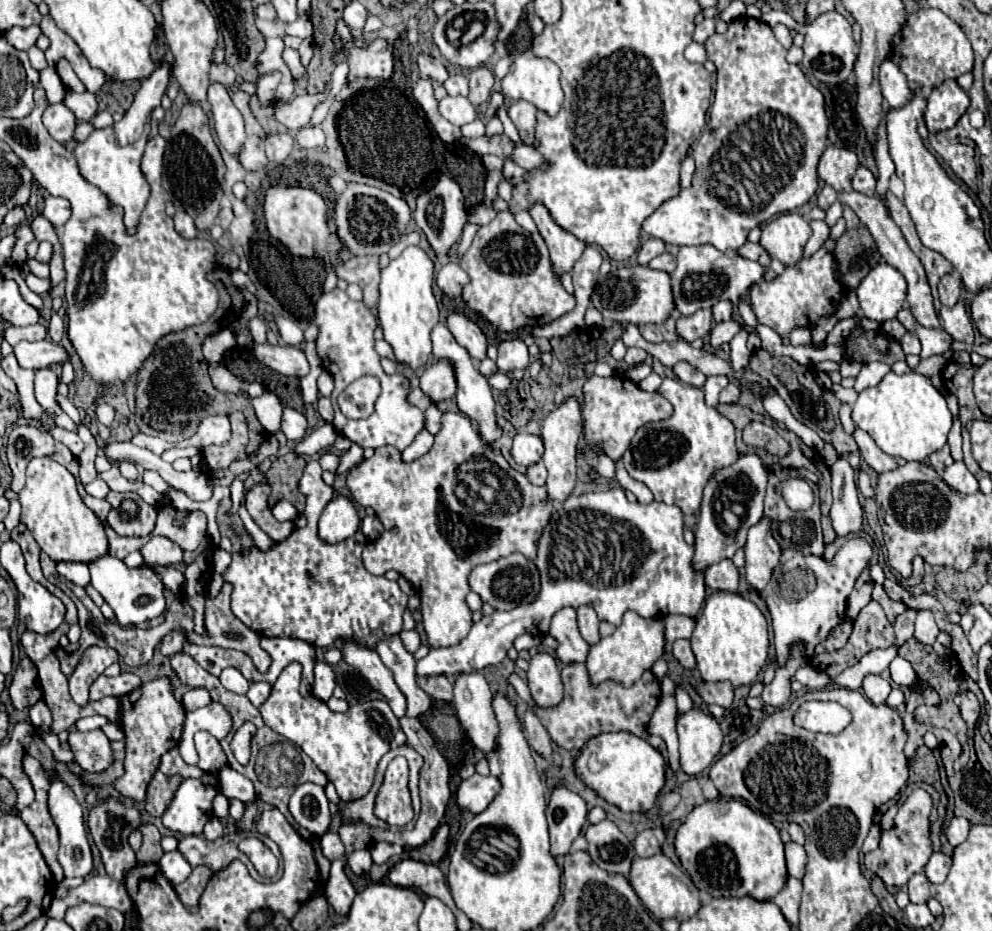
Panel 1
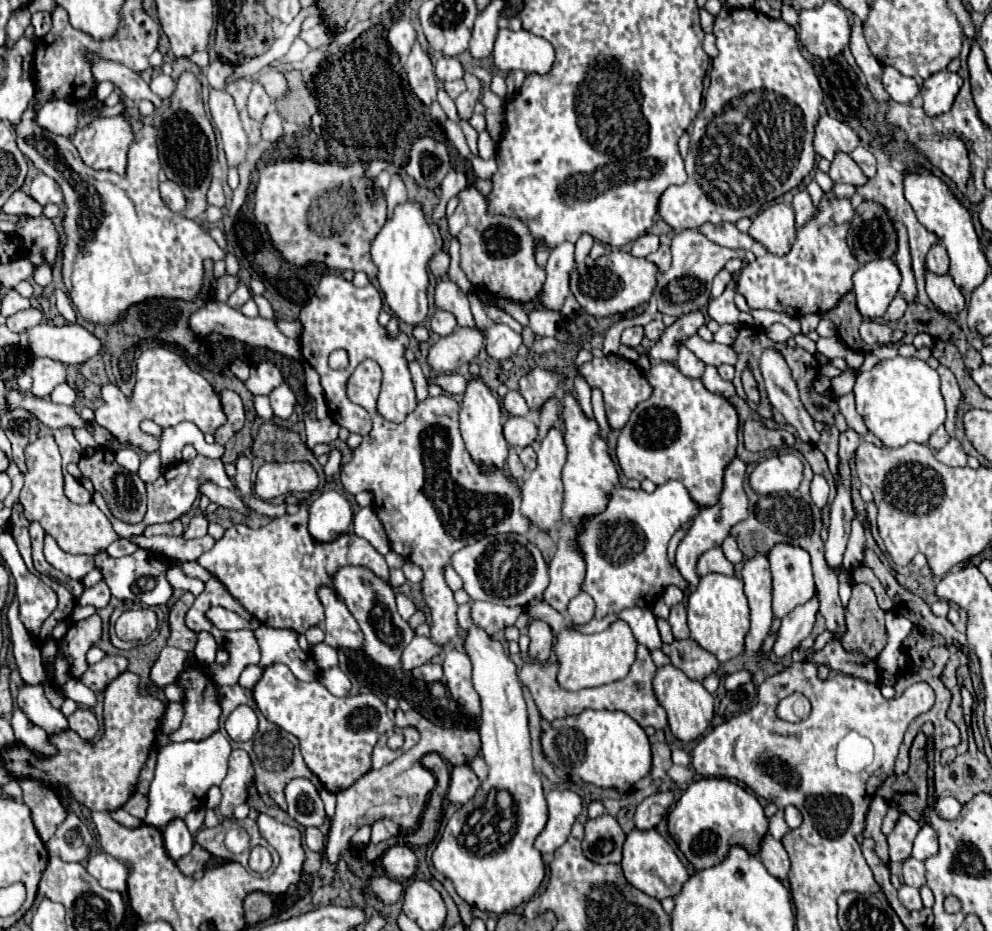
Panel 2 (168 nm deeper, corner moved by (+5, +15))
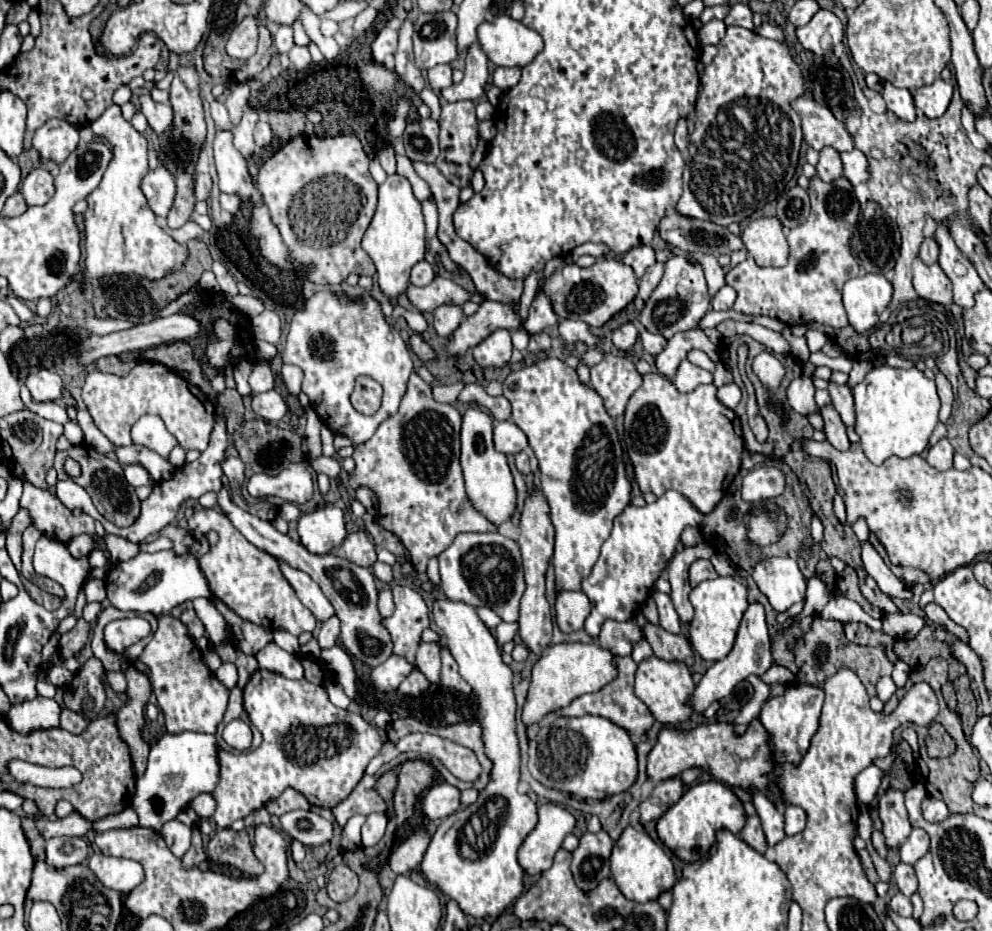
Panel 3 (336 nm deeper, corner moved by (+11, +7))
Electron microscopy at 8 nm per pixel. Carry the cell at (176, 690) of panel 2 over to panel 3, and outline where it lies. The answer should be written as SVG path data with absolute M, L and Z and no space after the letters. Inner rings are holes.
M107 671L105 674L105 683L118 694L122 694L126 691L127 683L125 674L121 671Z

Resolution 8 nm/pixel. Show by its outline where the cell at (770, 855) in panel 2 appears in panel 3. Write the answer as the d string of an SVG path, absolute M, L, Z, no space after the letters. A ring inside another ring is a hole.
M748 817L746 827L742 829L740 837L742 837L742 841L746 841L752 849L756 849L758 853L766 853L768 843L766 843L766 835L764 835L764 831L762 831L762 827L760 827L760 819L758 819L758 817Z

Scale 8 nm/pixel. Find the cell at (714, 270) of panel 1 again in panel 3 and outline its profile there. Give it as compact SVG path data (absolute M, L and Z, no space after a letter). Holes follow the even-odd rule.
M672 255L666 261L666 271L664 271L660 285L654 289L654 293L650 295L650 299L646 301L646 305L640 313L640 323L650 333L660 333L662 337L670 339L678 331L694 329L698 325L698 321L706 315L708 309L710 309L710 301L708 301L702 265L698 261L690 261L682 255Z

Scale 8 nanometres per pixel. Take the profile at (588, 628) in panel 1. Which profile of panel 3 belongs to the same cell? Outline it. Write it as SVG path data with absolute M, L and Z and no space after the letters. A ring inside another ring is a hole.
M564 591L556 597L556 621L562 633L584 629L584 621L590 615L590 601L580 591Z

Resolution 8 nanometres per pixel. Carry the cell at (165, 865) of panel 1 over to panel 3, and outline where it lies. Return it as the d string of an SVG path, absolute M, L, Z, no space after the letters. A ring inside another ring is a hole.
M168 821L164 827L162 827L162 837L166 841L166 845L170 847L170 851L176 855L176 857L182 857L188 847L190 847L190 827L186 827L184 823L180 821Z

